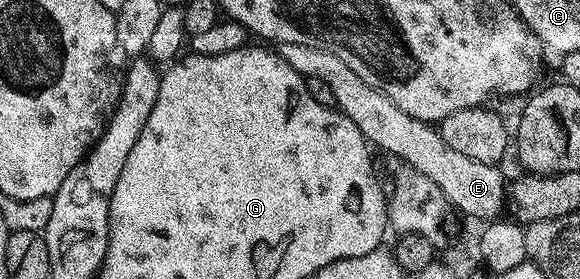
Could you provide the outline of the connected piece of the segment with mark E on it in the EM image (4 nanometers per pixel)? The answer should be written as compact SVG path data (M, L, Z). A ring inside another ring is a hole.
M286 42L279 45L280 57L292 67L299 76L305 78L322 78L327 82L330 91L334 93L336 107L362 130L365 140L373 149L381 148L392 156L397 156L398 161L412 167L419 174L434 182L442 190L451 207L456 212L465 212L481 222L495 221L502 212L506 202L506 179L499 171L497 165L486 162L474 162L474 158L466 158L458 150L446 146L439 131L429 121L419 120L406 110L402 110L386 94L382 94L374 86L362 82L342 58L330 54L330 50L318 50L318 46L302 46L298 42Z

